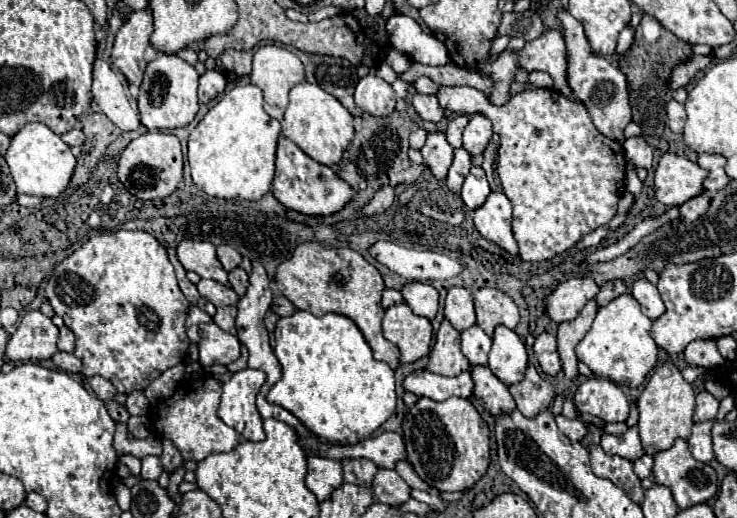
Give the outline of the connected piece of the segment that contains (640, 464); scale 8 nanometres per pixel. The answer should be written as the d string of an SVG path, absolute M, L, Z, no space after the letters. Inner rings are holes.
M641 456L639 460L635 460L633 462L635 464L635 474L639 476L639 478L647 478L647 476L651 476L651 468L653 468L653 458L651 456Z

